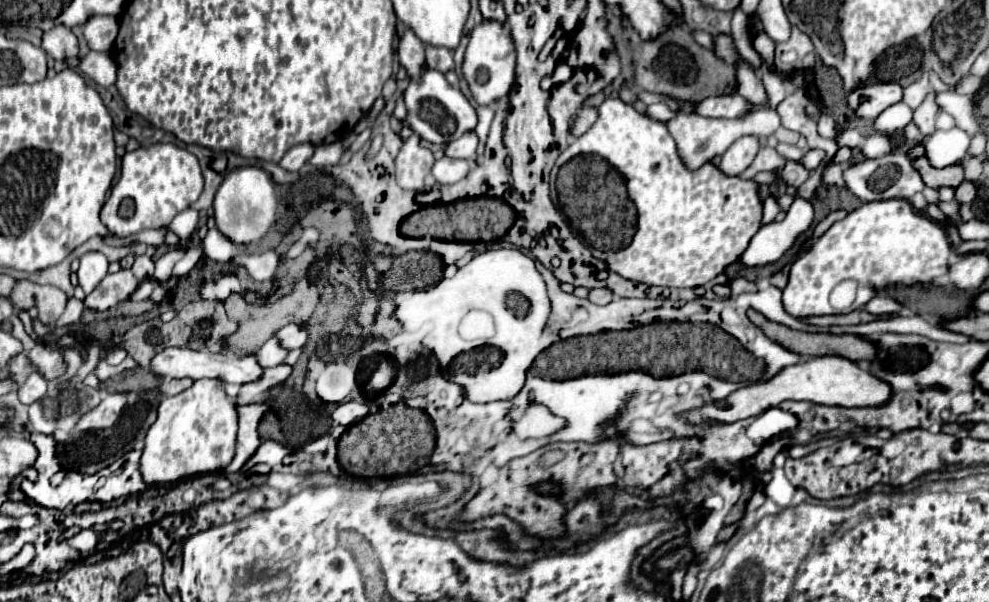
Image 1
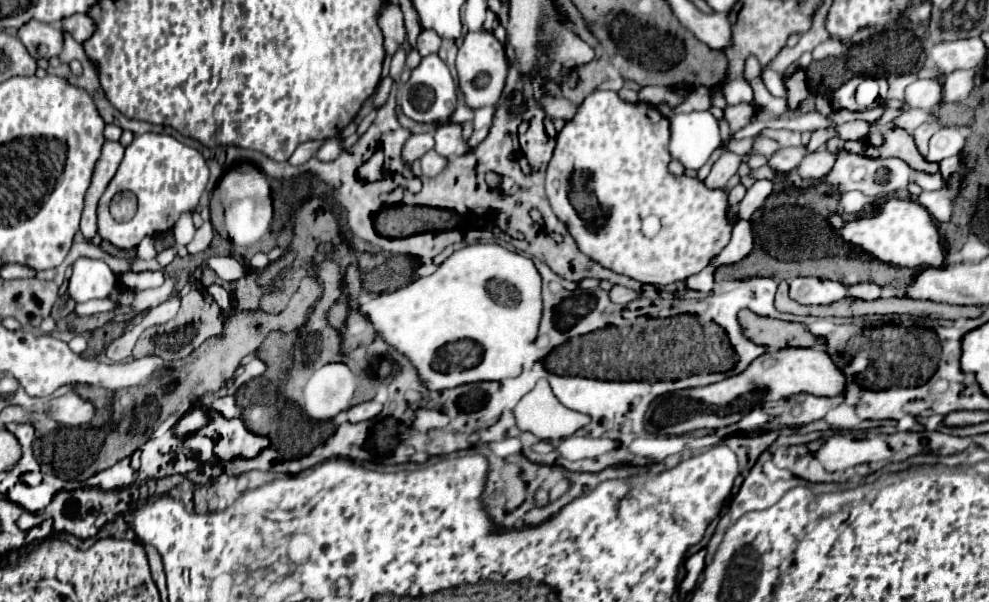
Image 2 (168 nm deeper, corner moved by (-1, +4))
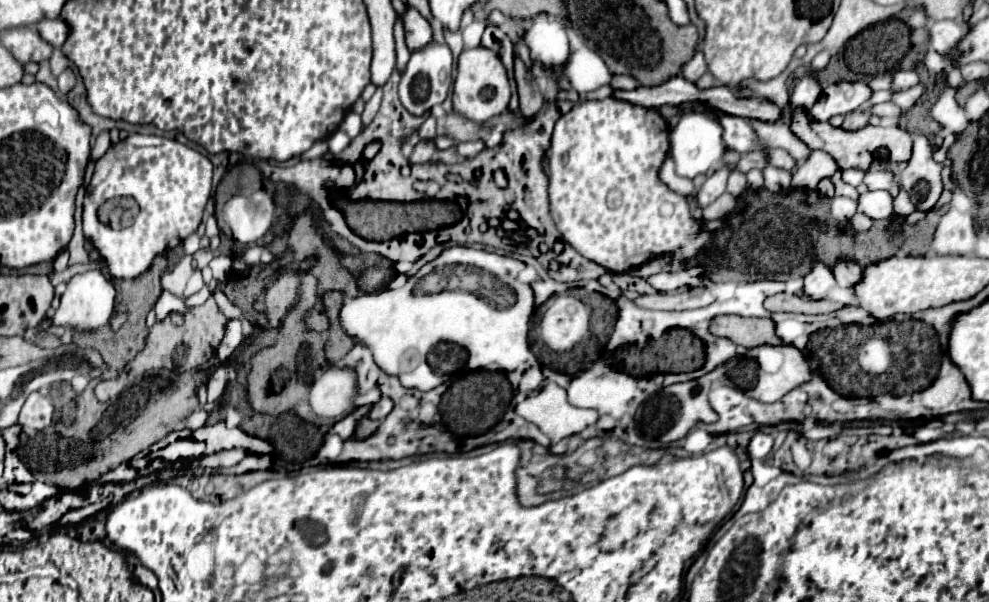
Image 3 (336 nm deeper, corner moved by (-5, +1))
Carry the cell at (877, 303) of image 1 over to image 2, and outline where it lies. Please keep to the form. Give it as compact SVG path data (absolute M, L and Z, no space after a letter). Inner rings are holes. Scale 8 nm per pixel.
M862 283L862 285L850 285L848 295L854 299L864 299L864 301L874 301L882 295L882 289L874 283Z

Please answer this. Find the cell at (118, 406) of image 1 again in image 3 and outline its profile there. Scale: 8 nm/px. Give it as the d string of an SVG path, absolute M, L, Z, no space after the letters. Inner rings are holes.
M32 392L26 398L26 404L20 412L20 426L26 434L36 434L42 428L52 426L52 416L54 416L54 406L50 398L42 392Z

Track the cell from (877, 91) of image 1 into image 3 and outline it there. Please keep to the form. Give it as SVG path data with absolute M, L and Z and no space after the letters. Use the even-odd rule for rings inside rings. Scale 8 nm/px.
M836 82L826 86L812 106L812 116L818 122L828 122L836 114L846 114L862 106L870 98L870 88L864 82Z

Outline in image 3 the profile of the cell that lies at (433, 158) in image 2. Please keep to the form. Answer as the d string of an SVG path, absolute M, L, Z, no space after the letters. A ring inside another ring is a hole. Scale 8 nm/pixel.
M420 140L416 146L414 146L414 150L412 150L412 154L410 154L410 162L412 164L424 164L424 162L430 162L432 158L434 158L434 150L436 150L436 146L432 144L432 142L424 142L424 140Z

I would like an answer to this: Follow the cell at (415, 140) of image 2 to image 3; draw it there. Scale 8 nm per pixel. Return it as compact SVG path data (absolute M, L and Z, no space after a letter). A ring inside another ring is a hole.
M426 114L426 118L424 118L418 134L420 134L422 140L430 140L430 138L436 136L436 122L434 122L434 116L432 114Z

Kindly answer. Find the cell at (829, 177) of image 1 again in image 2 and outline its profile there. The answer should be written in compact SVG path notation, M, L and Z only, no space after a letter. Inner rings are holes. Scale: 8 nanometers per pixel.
M816 151L806 155L806 159L798 165L798 173L806 179L820 179L834 167L834 155L830 151Z

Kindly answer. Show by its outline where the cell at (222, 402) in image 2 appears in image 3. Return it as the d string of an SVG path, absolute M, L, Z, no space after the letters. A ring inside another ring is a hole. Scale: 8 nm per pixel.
M194 410L194 412L184 420L184 428L188 428L188 430L198 430L200 426L204 426L206 418L208 418L208 412L204 412L204 410Z

